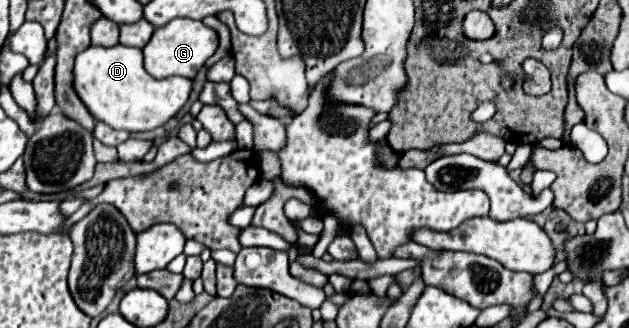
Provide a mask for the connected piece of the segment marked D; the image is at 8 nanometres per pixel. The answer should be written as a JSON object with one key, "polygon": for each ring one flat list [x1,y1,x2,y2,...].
{"polygon":[[88,47,74,61,74,89,96,121,124,131,150,131,172,119,188,101,192,81,186,77,152,79,136,47]]}

